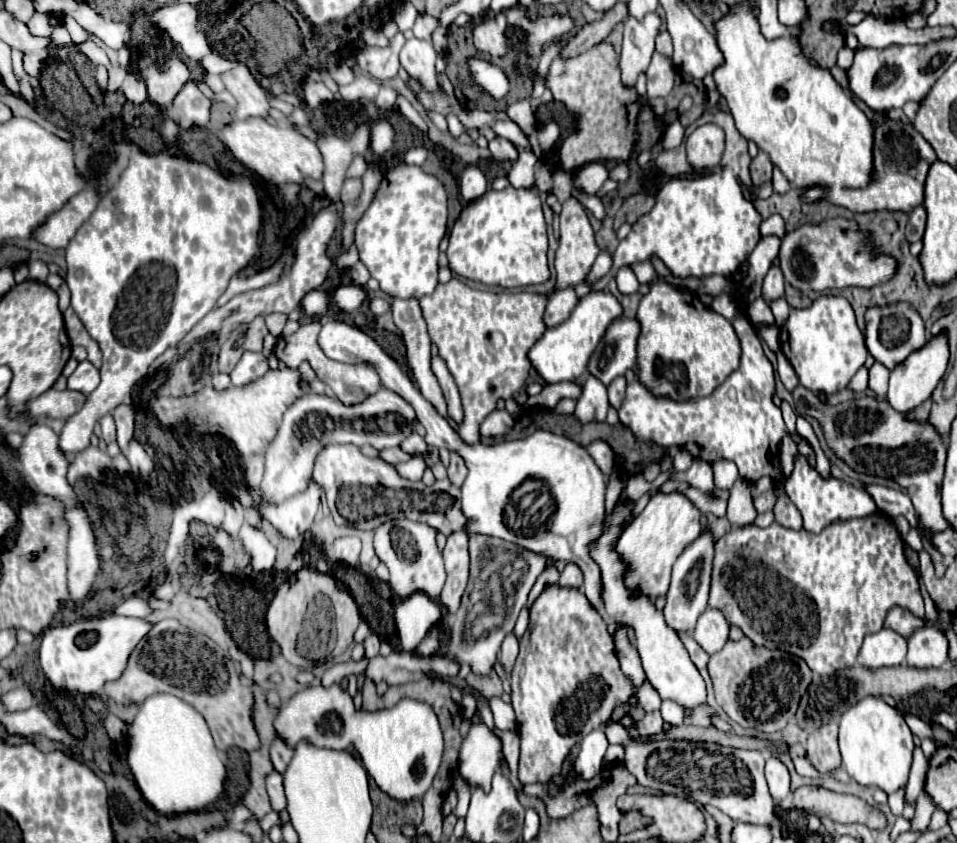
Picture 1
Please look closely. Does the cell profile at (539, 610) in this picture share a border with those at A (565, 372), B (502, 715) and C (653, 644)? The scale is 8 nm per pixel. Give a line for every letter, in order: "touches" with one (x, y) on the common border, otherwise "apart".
A: apart
B: touches (515, 720)
C: touches (654, 689)

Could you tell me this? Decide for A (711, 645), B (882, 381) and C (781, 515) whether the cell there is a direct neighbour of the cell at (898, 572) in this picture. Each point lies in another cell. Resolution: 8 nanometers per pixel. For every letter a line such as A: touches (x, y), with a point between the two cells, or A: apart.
A: touches (720, 612)
B: apart
C: touches (786, 526)

